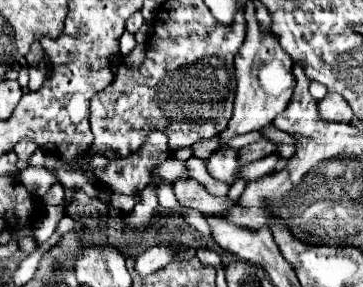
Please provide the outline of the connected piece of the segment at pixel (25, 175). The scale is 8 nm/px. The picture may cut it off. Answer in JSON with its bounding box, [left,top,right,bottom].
[20,166,58,196]

